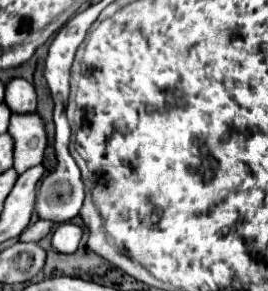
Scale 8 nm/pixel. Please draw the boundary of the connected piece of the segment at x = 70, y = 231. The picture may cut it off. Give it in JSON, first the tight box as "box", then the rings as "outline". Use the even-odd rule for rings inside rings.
{"box":[51,223,83,253],"outline":[[[65,223],[65,225],[55,227],[55,231],[51,233],[51,245],[59,253],[75,253],[79,249],[81,237],[83,237],[83,227]]]}

